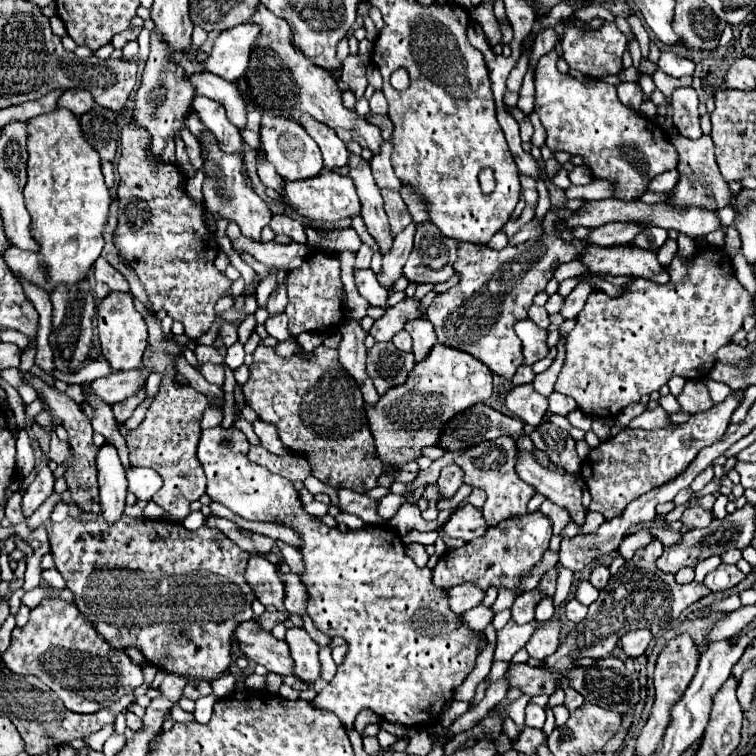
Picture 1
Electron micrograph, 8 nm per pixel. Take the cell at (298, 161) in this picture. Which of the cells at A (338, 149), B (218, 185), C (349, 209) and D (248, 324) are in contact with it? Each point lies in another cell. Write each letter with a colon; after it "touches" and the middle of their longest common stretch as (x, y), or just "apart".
A: touches (315, 143)
B: apart
C: touches (303, 179)
D: apart

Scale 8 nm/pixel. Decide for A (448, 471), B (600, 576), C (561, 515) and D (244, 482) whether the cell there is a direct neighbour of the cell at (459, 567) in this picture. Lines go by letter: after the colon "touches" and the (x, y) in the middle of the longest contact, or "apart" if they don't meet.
A: apart
B: apart
C: touches (548, 518)
D: touches (434, 585)

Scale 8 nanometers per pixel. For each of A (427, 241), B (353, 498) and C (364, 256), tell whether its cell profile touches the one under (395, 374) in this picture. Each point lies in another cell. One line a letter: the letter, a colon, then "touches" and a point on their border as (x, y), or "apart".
A: apart
B: apart
C: apart

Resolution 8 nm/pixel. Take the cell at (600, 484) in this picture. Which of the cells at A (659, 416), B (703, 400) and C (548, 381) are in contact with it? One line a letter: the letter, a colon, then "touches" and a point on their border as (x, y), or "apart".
A: touches (652, 429)
B: touches (702, 411)
C: apart

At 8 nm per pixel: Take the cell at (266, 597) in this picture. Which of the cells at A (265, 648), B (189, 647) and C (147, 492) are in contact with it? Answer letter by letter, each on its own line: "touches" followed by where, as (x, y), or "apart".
A: apart
B: touches (246, 581)
C: apart

